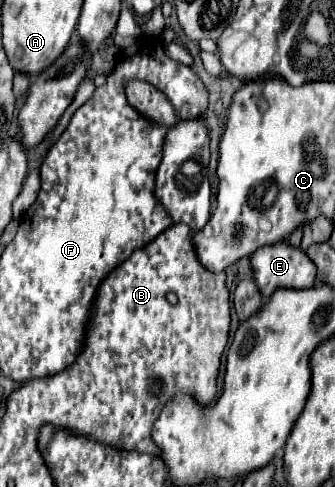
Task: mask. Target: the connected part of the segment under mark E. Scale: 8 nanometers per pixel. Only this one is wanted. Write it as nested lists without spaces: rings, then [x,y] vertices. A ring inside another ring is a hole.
[[[286,241],[260,247],[252,253],[250,265],[264,299],[268,299],[278,287],[308,289],[316,281],[314,263],[302,249],[290,247]]]

